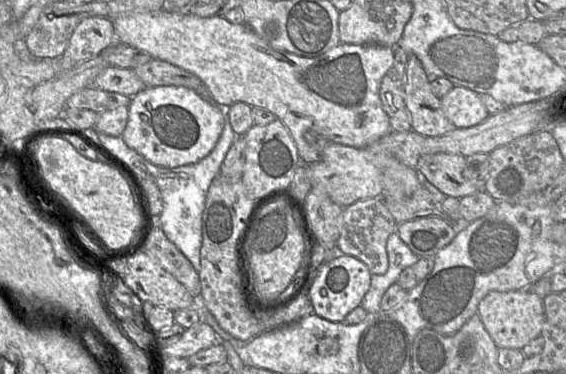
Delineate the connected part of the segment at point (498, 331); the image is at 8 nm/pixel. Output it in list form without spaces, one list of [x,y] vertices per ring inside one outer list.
[[[529,290],[490,292],[480,301],[478,314],[498,349],[522,350],[541,336],[545,322],[543,299]]]

